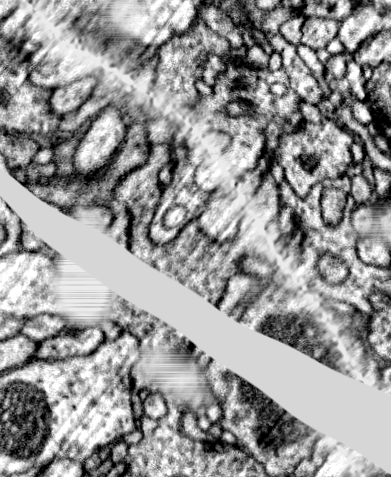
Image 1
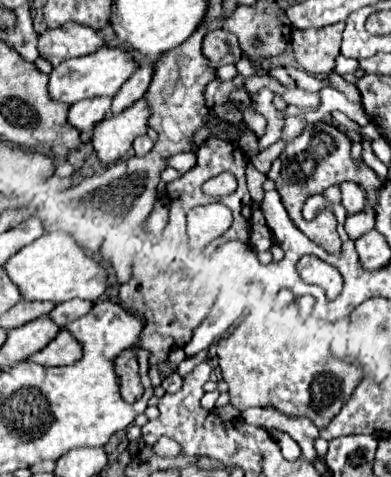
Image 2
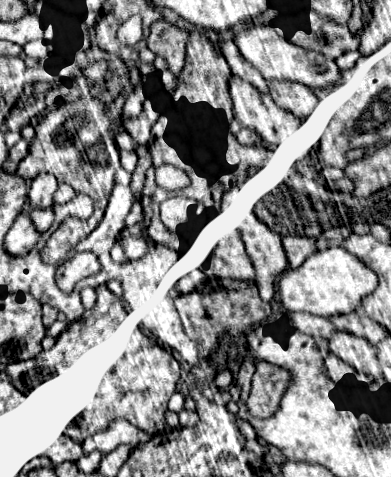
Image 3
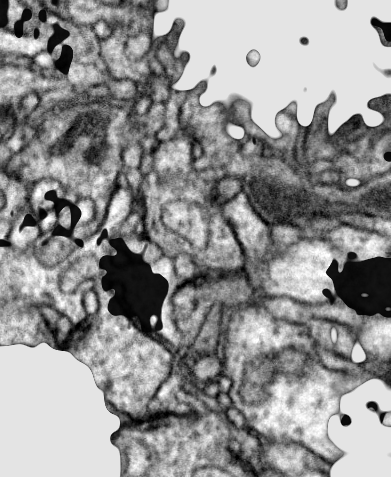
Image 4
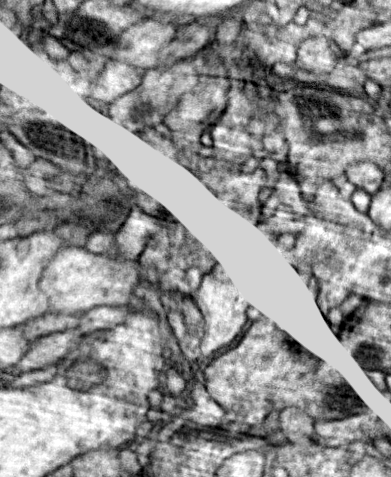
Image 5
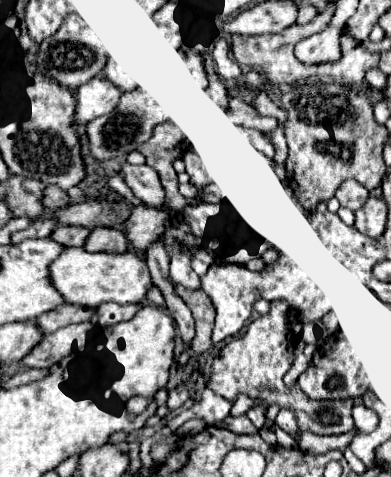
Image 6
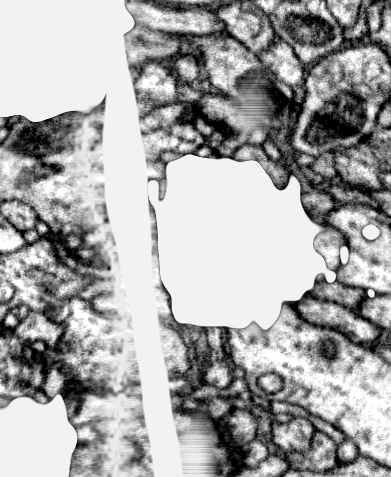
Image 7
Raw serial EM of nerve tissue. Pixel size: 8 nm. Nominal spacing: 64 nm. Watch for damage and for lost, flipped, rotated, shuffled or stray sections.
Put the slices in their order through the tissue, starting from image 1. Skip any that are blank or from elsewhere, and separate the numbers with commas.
1, 2, 3, 4, 5, 6, 7

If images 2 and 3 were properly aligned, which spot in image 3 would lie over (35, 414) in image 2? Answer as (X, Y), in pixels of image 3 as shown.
(366, 437)

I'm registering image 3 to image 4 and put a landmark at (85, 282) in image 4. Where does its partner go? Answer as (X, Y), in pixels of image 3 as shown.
(83, 280)

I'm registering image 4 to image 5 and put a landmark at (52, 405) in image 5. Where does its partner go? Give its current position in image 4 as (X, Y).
(327, 393)

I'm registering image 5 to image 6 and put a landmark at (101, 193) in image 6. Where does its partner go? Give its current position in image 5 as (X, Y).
(107, 190)

